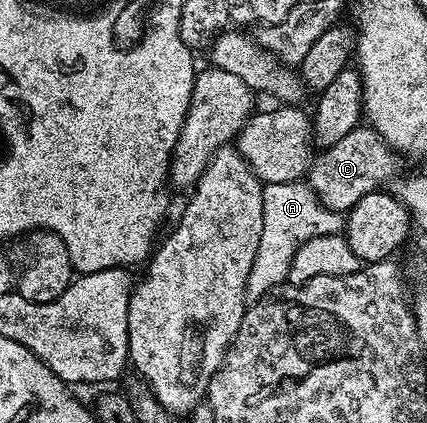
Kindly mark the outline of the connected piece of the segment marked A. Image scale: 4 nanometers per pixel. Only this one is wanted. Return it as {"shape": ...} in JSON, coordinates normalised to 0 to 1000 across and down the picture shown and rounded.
{"shape":[[[719,430],[618,435],[611,574],[602,579],[602,610],[593,610],[593,638],[583,638],[581,712],[611,707],[621,693],[656,678],[670,664],[679,622],[714,572],[724,572],[735,558],[801,551],[806,539],[806,513],[756,487]]]}

